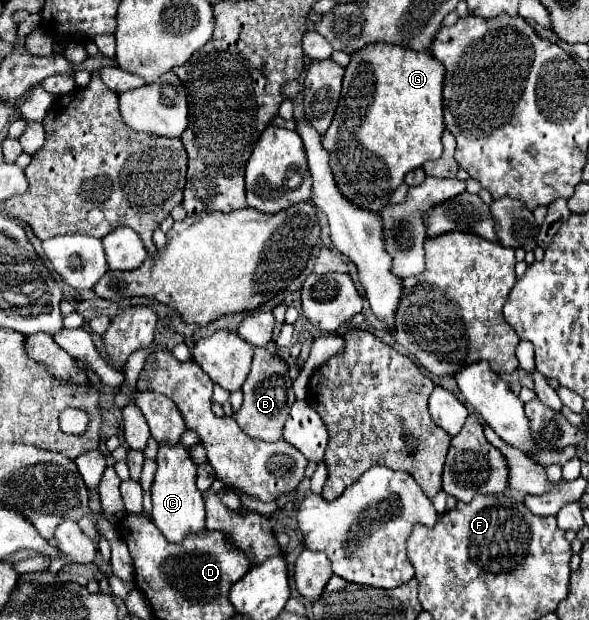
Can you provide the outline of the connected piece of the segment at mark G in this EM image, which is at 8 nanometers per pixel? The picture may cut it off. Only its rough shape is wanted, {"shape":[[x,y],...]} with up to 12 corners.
{"shape":[[350,56],[324,134],[342,194],[382,210],[442,154],[444,64]]}

